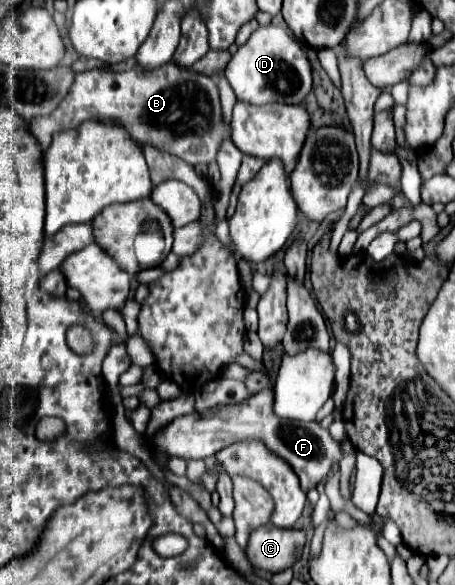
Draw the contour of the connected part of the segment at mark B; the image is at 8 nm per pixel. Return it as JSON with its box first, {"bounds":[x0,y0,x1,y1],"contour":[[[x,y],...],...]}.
{"bounds":[29,63,231,165],"contour":[[[173,63],[151,71],[137,67],[123,73],[101,69],[77,73],[65,101],[61,101],[49,117],[33,119],[29,129],[39,139],[39,145],[47,149],[55,131],[75,129],[87,119],[119,119],[139,145],[155,145],[181,157],[189,165],[213,163],[221,143],[231,139],[231,125],[223,119],[215,81],[193,69],[179,69]]]}

